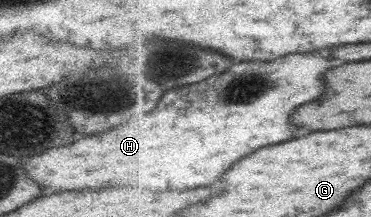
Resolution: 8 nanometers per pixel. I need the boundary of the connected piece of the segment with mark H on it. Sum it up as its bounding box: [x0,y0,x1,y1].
[22,53,330,191]

